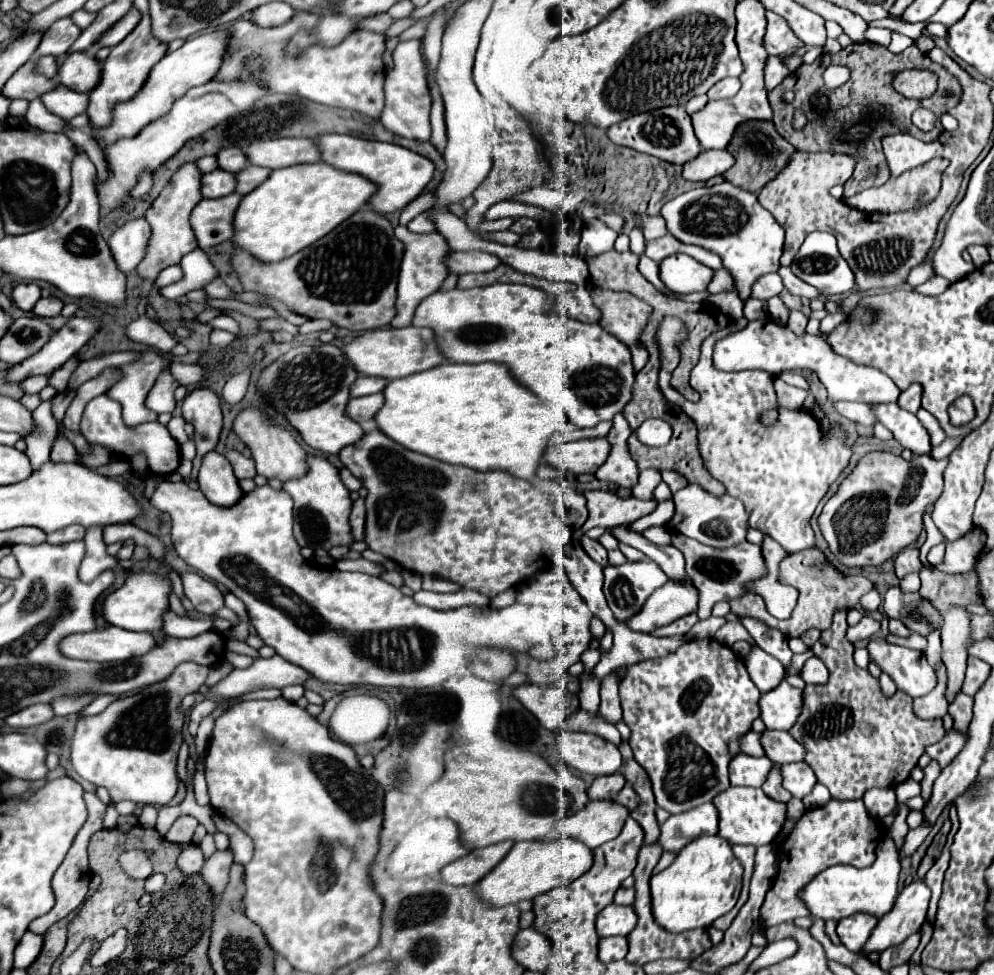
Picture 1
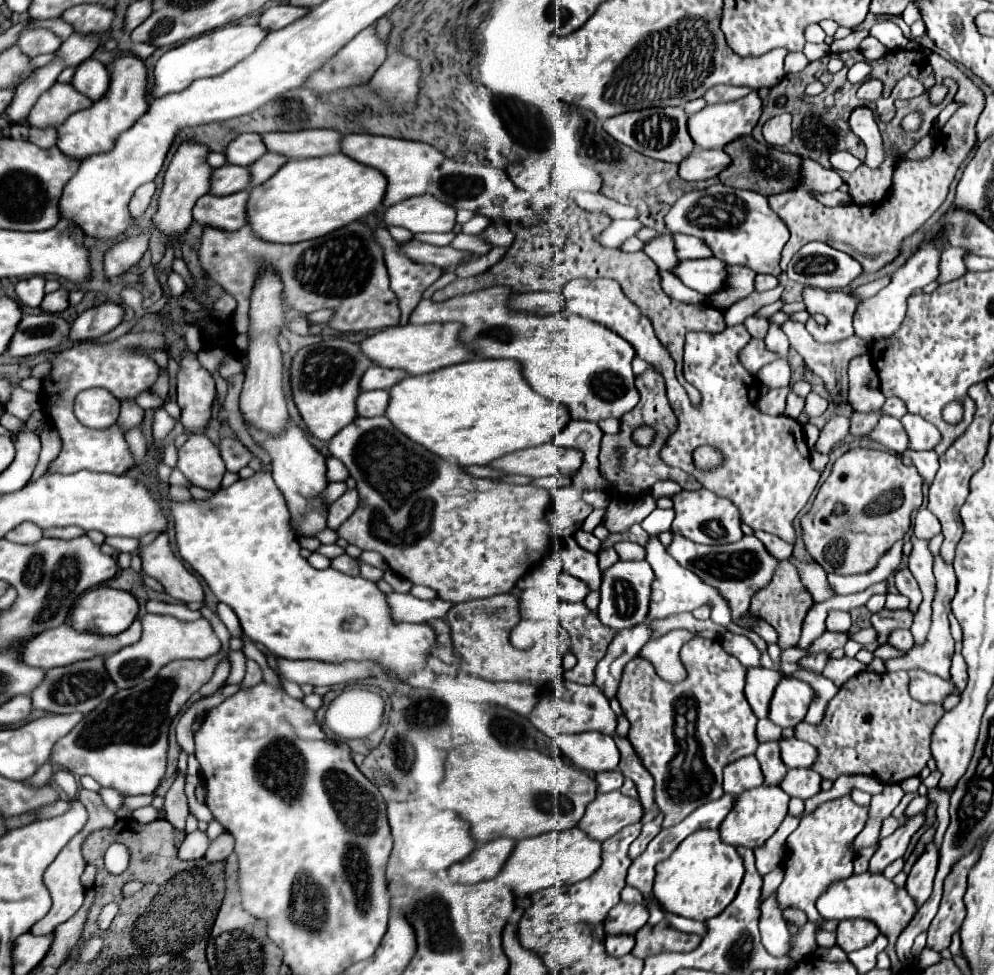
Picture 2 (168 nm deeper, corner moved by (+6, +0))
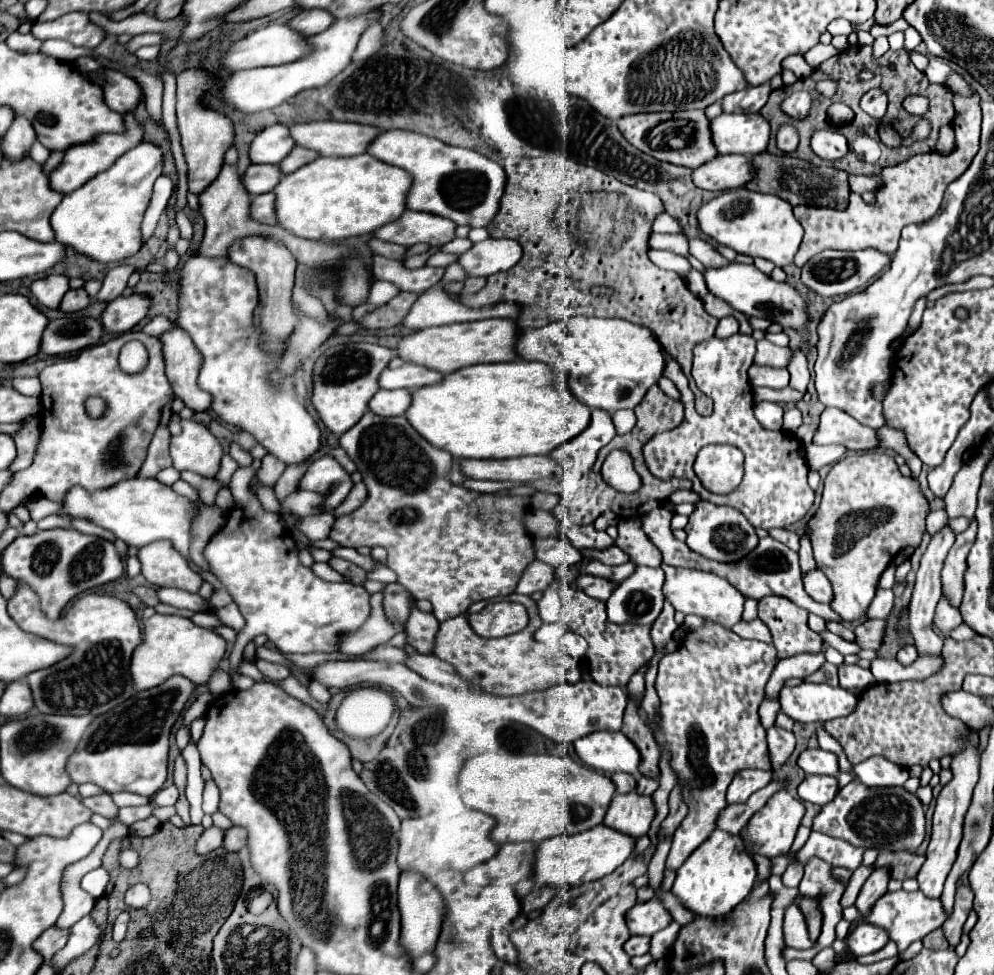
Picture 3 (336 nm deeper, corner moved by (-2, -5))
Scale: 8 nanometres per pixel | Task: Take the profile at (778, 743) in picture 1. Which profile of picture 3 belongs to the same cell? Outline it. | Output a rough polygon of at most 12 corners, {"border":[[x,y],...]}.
{"border":[[806,749],[798,767],[806,775],[838,775],[838,759],[830,751]]}

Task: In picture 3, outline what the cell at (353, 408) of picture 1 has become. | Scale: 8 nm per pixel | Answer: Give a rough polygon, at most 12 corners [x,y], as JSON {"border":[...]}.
{"border":[[408,389],[378,391],[368,409],[380,417],[404,415]]}

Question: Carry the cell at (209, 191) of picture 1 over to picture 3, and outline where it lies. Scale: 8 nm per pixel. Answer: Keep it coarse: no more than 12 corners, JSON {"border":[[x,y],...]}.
{"border":[[250,165],[242,185],[250,195],[272,191],[278,165]]}

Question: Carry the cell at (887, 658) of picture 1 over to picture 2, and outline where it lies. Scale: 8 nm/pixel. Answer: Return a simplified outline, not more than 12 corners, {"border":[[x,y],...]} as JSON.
{"border":[[910,672],[910,696],[922,704],[942,704],[954,692],[950,680]]}

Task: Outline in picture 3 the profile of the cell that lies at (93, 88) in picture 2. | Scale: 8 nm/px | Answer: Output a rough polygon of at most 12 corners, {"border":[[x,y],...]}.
{"border":[[106,69],[102,91],[116,113],[134,111],[140,87],[120,71]]}

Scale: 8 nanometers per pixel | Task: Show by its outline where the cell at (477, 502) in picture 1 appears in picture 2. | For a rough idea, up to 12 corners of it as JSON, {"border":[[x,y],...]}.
{"border":[[354,418],[336,530],[460,604],[552,542],[550,490],[466,474]]}

